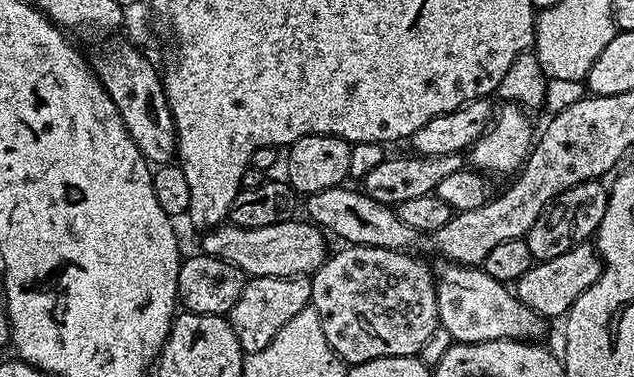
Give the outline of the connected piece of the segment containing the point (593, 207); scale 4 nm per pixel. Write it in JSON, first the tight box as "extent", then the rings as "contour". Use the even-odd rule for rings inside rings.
{"extent":[525,180,610,262],"contour":[[[598,180],[576,184],[568,188],[568,192],[554,198],[525,236],[534,262],[552,260],[552,256],[564,256],[564,252],[576,248],[582,242],[591,241],[597,235],[598,225],[600,220],[604,220],[610,199],[607,187],[602,185]]]}

